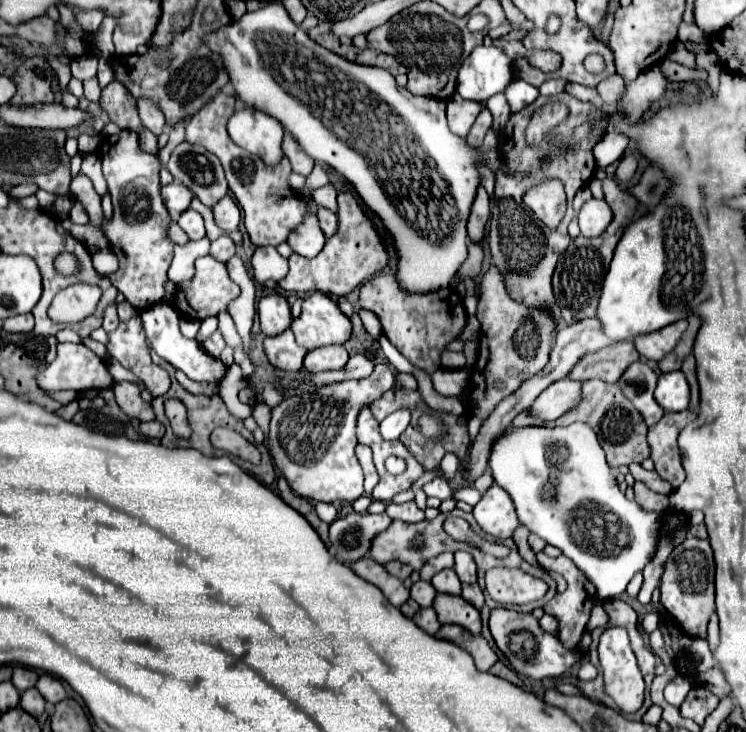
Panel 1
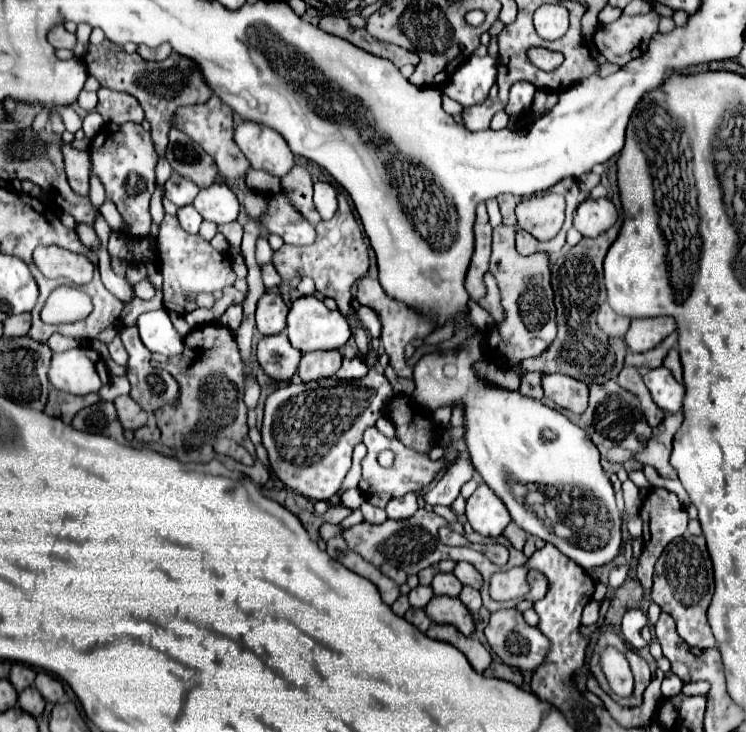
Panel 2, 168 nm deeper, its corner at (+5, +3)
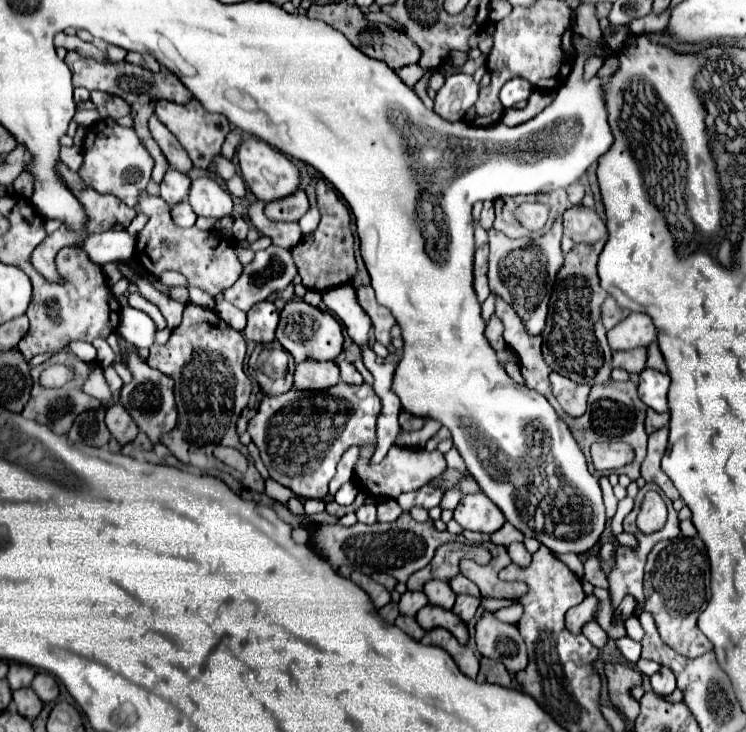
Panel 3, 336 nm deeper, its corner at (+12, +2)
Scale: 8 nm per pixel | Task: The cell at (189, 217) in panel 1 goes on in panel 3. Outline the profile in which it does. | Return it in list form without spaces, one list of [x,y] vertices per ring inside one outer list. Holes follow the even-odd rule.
[[[180,202],[180,204],[172,206],[172,220],[176,220],[178,226],[188,228],[188,226],[194,226],[196,214],[188,202]]]

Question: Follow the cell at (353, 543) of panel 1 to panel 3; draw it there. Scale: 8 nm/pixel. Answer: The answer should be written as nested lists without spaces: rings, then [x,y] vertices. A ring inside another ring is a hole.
[[[364,504],[356,510],[358,522],[362,524],[374,524],[376,522],[376,504]]]

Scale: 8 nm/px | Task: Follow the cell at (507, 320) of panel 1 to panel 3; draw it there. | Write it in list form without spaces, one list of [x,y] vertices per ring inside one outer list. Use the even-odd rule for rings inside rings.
[[[558,216],[548,230],[548,234],[532,240],[532,238],[508,238],[498,230],[488,232],[490,238],[490,266],[487,276],[490,276],[490,290],[504,298],[526,324],[528,334],[540,334],[546,324],[550,290],[556,280],[556,272],[564,264],[564,252],[560,248],[562,240],[562,216]]]

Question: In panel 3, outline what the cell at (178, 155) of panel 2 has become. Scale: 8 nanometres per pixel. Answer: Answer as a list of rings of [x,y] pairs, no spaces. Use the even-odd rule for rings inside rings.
[[[156,116],[148,118],[148,128],[150,128],[152,138],[160,146],[160,150],[164,152],[166,160],[170,162],[170,166],[188,174],[188,170],[192,168],[192,162],[190,162],[188,154],[184,152],[184,148],[180,146],[180,142],[168,132],[168,128],[164,128],[164,124],[160,124],[160,120]]]

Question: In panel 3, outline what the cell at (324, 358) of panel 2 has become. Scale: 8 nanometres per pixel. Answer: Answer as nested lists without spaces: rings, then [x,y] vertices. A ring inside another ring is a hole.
[[[304,360],[296,364],[294,386],[298,390],[322,390],[340,382],[340,368],[336,362]]]

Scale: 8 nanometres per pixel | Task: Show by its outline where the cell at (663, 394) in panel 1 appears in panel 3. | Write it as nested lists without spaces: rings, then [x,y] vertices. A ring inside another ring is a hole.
[[[644,368],[640,372],[640,384],[638,384],[638,396],[640,400],[656,410],[656,412],[666,412],[668,410],[668,386],[670,386],[670,376],[662,374],[652,368]]]

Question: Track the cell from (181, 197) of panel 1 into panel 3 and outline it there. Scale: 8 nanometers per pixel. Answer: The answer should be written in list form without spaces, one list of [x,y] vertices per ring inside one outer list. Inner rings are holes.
[[[170,168],[170,170],[166,172],[162,184],[160,184],[160,196],[162,196],[170,206],[174,206],[174,204],[186,200],[188,190],[190,190],[190,182],[192,182],[192,180],[190,180],[186,174],[176,172],[174,168]]]

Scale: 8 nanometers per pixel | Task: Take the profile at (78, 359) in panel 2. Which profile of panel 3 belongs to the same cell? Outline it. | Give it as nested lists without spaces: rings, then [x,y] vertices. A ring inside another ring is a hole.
[[[94,366],[90,378],[84,382],[84,392],[88,392],[90,396],[94,396],[98,400],[106,400],[106,402],[112,398],[112,392],[110,392],[104,376],[102,376],[102,368],[100,366]]]

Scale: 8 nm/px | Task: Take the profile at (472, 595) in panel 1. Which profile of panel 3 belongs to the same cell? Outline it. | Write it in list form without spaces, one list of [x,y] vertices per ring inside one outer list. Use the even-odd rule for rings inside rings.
[[[462,594],[462,596],[458,596],[458,598],[456,598],[456,604],[454,604],[452,612],[454,612],[456,616],[460,616],[460,620],[462,620],[462,622],[466,622],[466,624],[468,624],[468,622],[474,618],[474,614],[476,614],[478,606],[480,606],[480,600],[478,600],[478,598],[472,598],[472,596]]]

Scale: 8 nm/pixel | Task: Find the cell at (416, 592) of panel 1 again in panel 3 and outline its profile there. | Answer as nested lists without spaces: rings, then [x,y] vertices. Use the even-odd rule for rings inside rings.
[[[404,592],[400,596],[398,608],[400,608],[400,614],[404,616],[416,616],[416,612],[426,604],[428,604],[428,598],[424,592]]]

